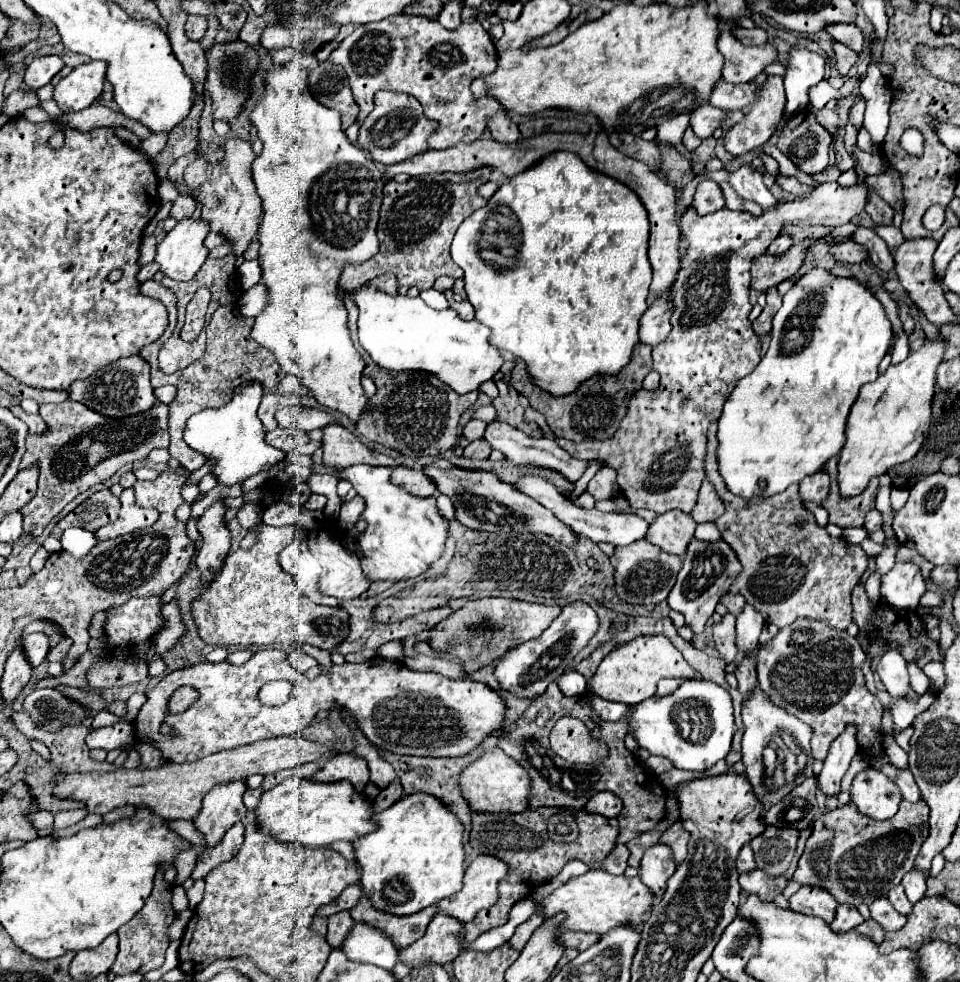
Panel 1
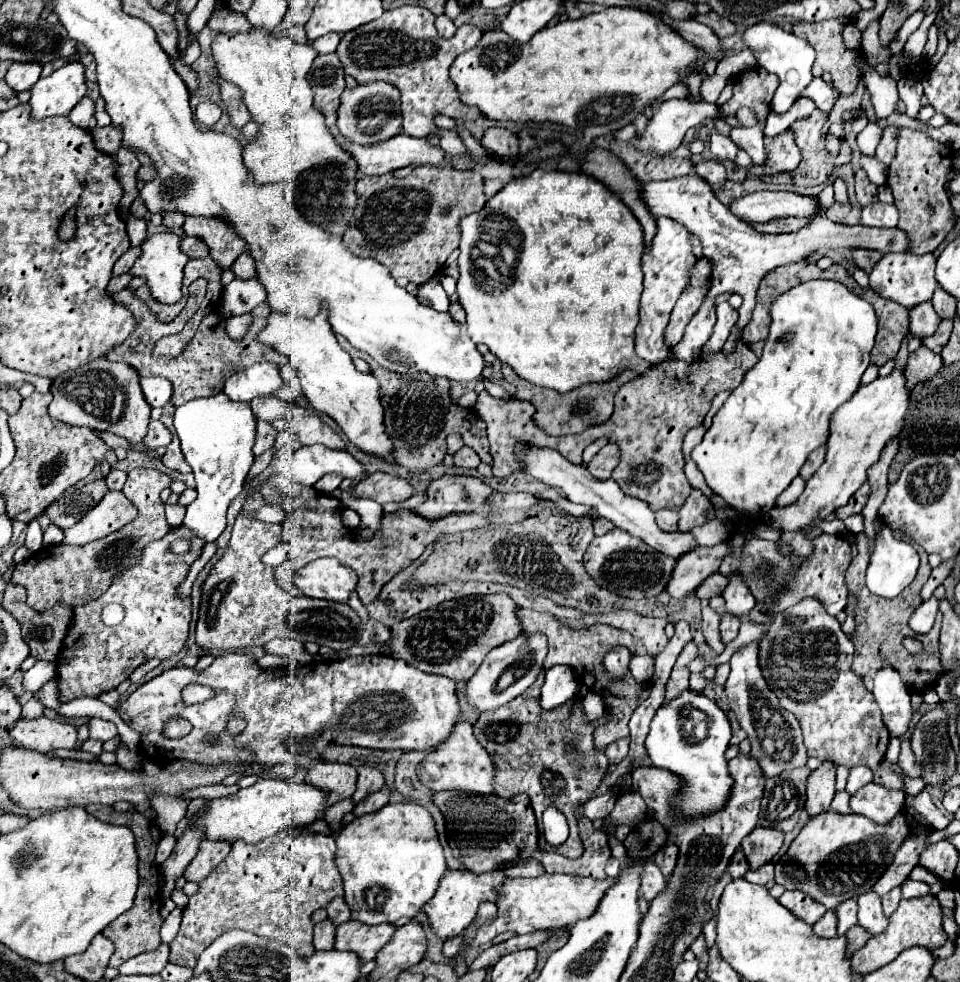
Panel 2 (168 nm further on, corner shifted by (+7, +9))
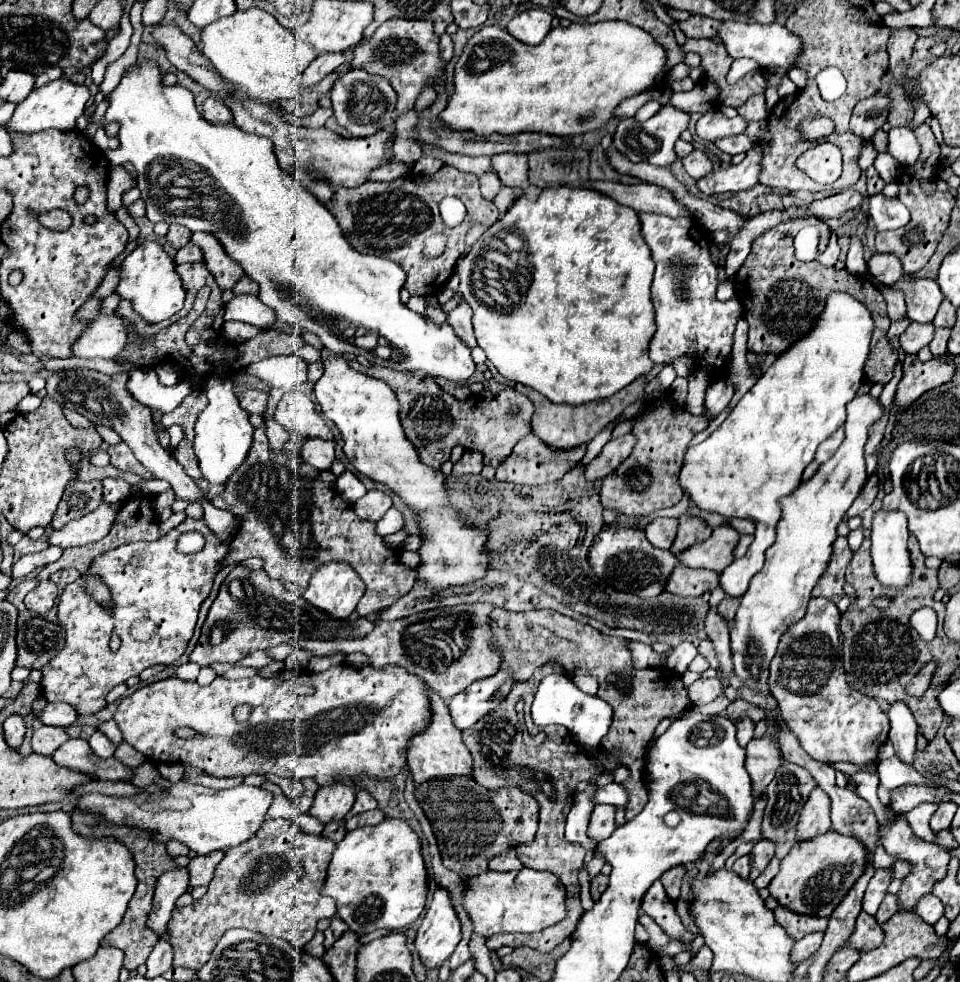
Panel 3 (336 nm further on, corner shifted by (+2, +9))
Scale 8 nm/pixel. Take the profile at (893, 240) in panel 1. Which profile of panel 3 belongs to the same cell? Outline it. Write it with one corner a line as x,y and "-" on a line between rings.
876,194
868,202
870,218
874,220
876,230
898,230
908,224
910,214
908,208
898,198
888,198
884,194

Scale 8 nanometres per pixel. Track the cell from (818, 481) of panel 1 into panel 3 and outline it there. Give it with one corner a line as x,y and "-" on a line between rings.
840,426
828,440
824,440
820,446
818,446
818,450
816,450
816,460
822,464
822,462
826,462
836,450
838,450
838,446
842,444
842,440
844,440
844,426

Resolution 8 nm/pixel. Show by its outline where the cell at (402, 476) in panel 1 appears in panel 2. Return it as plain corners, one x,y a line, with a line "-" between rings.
373,472
359,480
357,484
353,484
353,494
357,498
371,498
379,504
403,502
411,498
413,486
405,478
397,478
387,472

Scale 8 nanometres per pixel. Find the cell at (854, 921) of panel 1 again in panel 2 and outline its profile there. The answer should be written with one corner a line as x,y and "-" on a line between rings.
827,910
825,916
817,924
813,924
813,930
817,932
817,936
833,938
837,934
837,912
835,910

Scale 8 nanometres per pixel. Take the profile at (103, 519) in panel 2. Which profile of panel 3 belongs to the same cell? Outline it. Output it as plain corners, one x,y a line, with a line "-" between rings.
100,504
94,512
70,520
64,528
52,532
48,538
50,546
60,546
60,548
70,548
70,546
82,546
90,544
96,540
102,540
106,532
110,530
110,524
114,522
116,510
112,510
110,504

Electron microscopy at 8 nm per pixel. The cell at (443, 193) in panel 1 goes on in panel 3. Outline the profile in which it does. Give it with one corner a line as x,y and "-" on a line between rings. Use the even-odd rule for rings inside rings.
448,164
432,176
406,176
392,182
364,182
358,188
340,188
330,200
330,212
334,214
342,232
348,234
350,244
360,254
384,256
402,266
402,270
406,272
404,288
410,292
410,296
430,296
442,292
448,278
454,274
456,260
464,252
466,232
476,222
492,226
500,216
498,208
482,198
478,178
-
444,196
456,196
466,206
466,220
456,228
448,228
438,214
438,204
-
438,232
444,232
448,236
446,252
434,260
422,258
424,238

